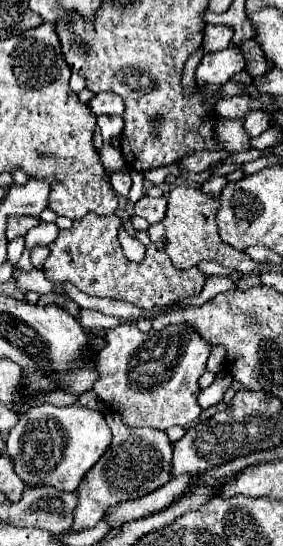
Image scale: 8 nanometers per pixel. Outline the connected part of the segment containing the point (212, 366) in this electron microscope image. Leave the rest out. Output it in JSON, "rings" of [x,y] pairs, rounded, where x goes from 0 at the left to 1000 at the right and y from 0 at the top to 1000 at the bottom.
{"rings":[[[749,634],[742,652],[735,652],[735,681],[770,685],[792,674],[792,656],[799,656],[792,634]]]}

